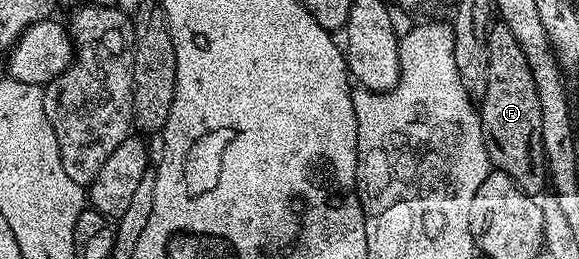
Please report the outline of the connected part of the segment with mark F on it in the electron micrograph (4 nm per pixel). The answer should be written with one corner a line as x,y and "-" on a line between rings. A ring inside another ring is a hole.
502,23
492,24
488,31
487,86
478,110
485,151
492,166
509,175
509,179
513,179
521,191
532,195
544,192
549,172
541,139
541,103
525,51
521,51
513,31

